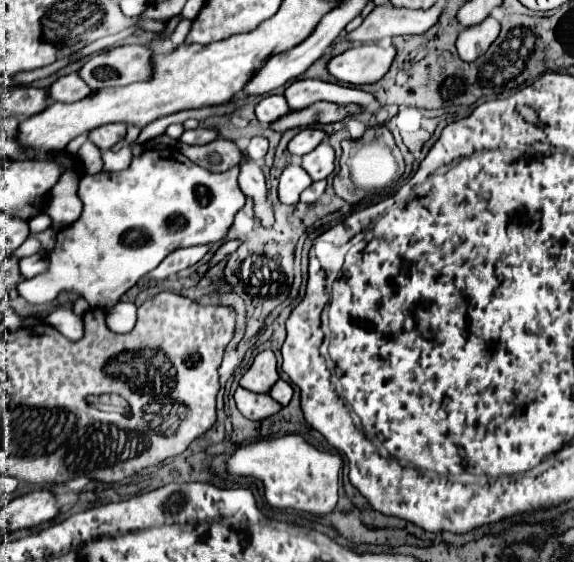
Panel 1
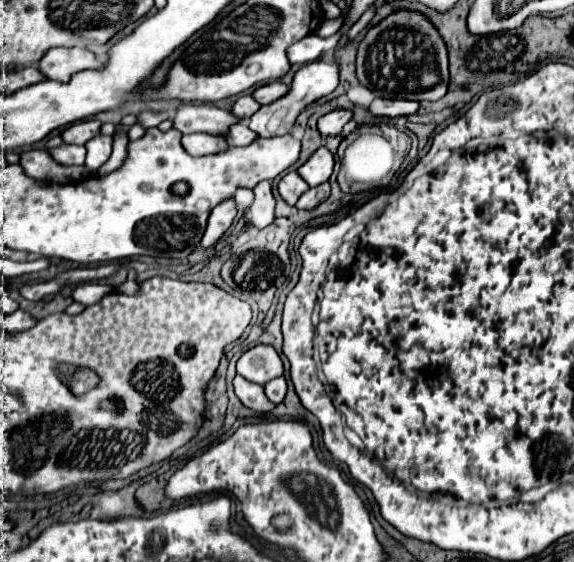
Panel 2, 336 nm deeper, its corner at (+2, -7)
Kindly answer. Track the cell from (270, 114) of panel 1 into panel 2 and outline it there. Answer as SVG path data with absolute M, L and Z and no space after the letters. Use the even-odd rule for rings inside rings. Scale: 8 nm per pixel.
M241 96L241 98L235 102L235 106L233 106L231 112L233 112L237 118L247 120L247 118L251 118L257 110L259 110L259 104L257 104L257 100L255 100L253 96Z

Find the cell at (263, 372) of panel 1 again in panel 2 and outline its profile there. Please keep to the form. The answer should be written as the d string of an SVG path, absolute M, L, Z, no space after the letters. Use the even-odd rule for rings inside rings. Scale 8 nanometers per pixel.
M273 346L249 348L237 362L237 374L255 384L267 384L269 380L283 376L283 362Z

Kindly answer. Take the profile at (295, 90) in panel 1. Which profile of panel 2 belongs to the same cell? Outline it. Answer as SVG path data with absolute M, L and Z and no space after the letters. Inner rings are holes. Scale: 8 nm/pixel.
M271 82L271 84L265 84L265 86L257 88L257 90L253 92L253 98L255 98L259 104L271 104L271 102L283 98L287 92L289 92L289 86L285 86L283 82Z

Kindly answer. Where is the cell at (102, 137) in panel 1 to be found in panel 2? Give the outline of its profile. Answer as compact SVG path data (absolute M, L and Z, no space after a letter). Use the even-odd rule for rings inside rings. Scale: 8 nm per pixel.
M83 120L77 124L71 124L67 130L63 130L61 138L67 144L87 144L91 138L99 136L101 132L101 122L99 120Z

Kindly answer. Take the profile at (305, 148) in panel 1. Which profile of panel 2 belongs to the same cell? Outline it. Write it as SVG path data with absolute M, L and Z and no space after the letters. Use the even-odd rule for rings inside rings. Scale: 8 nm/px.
M333 110L329 114L325 114L323 118L319 118L319 132L323 138L327 136L337 136L341 132L341 128L351 120L351 112L347 110Z

